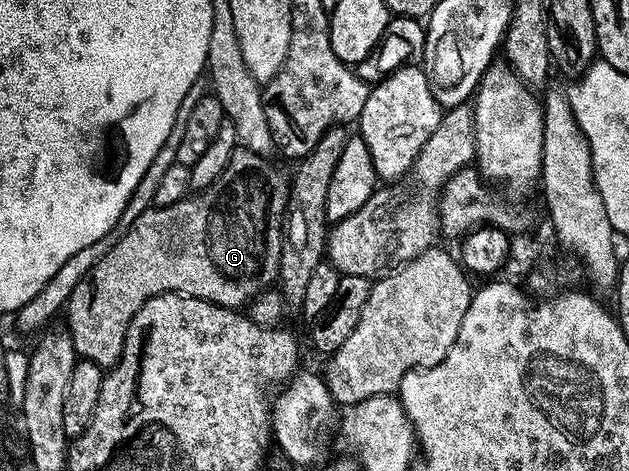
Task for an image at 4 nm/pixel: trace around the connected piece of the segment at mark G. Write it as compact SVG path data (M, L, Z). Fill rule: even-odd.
M237 146L230 154L230 162L226 162L226 170L222 170L222 174L218 177L212 187L207 189L203 194L192 194L187 198L174 202L173 205L168 205L165 208L151 206L144 213L139 214L138 218L134 219L133 225L121 234L121 240L114 245L96 265L93 266L88 276L82 278L78 282L78 286L74 287L74 292L70 294L66 305L66 314L68 312L68 324L66 330L72 336L72 344L76 347L76 354L79 359L89 360L94 362L100 368L105 370L111 369L120 361L120 355L124 349L126 342L126 330L130 326L130 322L136 319L138 310L142 310L142 306L150 298L154 298L163 292L182 292L186 296L194 298L202 298L206 302L216 304L220 308L231 308L240 310L249 302L256 299L264 289L271 289L277 283L280 275L280 249L284 247L286 240L286 213L288 211L288 189L290 180L287 175L285 177L280 172L275 172L268 165L269 161L265 157L260 156L256 152L250 151L249 148Z

